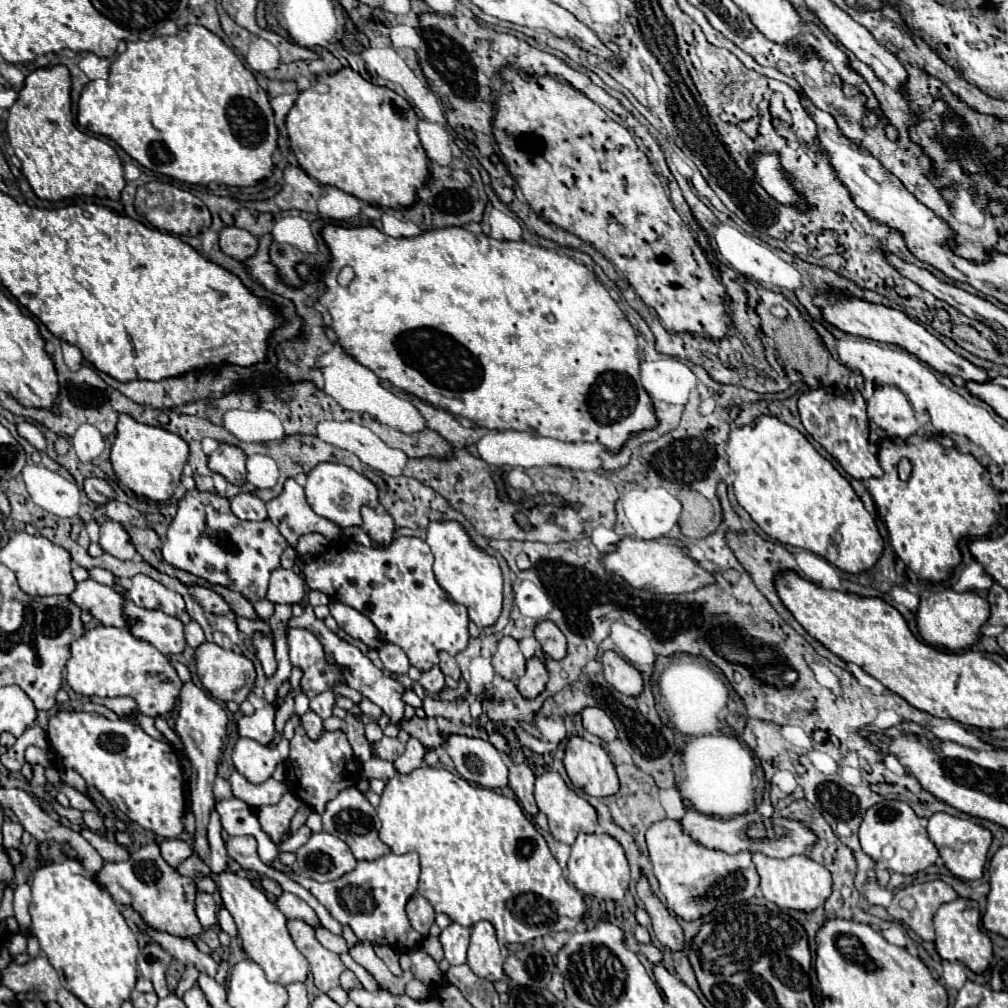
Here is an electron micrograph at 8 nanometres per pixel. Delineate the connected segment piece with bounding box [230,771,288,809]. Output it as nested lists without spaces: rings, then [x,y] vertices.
[[[236,771],[230,775],[230,785],[234,791],[234,797],[242,799],[246,805],[250,807],[260,807],[260,805],[274,805],[278,803],[278,799],[288,791],[284,781],[276,781],[276,779],[266,779],[260,785],[250,783],[246,777],[238,775]]]

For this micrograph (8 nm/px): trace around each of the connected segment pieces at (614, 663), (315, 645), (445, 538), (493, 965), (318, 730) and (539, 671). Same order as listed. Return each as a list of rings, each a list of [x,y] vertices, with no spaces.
[[[604,651],[602,665],[604,665],[604,677],[614,689],[618,689],[630,697],[636,697],[642,693],[640,671],[632,663],[628,663],[626,659],[622,659],[618,653]]]
[[[292,627],[288,631],[290,661],[294,667],[304,671],[302,691],[312,699],[314,695],[330,689],[334,681],[344,681],[338,673],[338,667],[330,667],[324,659],[324,649],[320,641],[306,629]]]
[[[432,521],[426,531],[426,543],[434,553],[434,573],[440,587],[456,601],[466,605],[470,619],[488,627],[496,623],[502,611],[502,571],[498,561],[480,549],[458,521]]]
[[[478,921],[472,927],[472,939],[468,947],[468,965],[470,969],[488,981],[504,979],[504,959],[500,955],[500,947],[492,923]]]
[[[306,711],[300,717],[300,723],[306,729],[306,733],[308,733],[310,739],[318,739],[322,735],[322,719],[314,711]]]
[[[532,657],[526,661],[526,673],[518,679],[518,691],[526,699],[538,697],[544,691],[546,681],[548,681],[546,665],[538,657]]]

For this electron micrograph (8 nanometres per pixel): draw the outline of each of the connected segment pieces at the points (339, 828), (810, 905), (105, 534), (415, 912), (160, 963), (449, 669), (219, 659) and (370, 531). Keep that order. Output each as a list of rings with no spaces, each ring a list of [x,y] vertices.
[[[348,787],[346,791],[340,791],[330,803],[326,803],[326,811],[322,815],[324,819],[324,831],[330,835],[338,835],[354,853],[358,861],[374,861],[386,853],[390,853],[390,847],[380,841],[378,831],[380,831],[380,819],[376,807],[366,799],[358,787]]]
[[[754,853],[752,861],[760,875],[760,889],[764,897],[776,903],[780,909],[798,909],[798,911],[814,911],[816,907],[824,905],[830,897],[832,877],[824,865],[812,861],[806,855],[792,855],[788,859],[774,859],[764,853]]]
[[[104,521],[100,525],[100,545],[106,553],[118,559],[132,559],[136,555],[126,529],[116,521]]]
[[[412,895],[406,903],[406,915],[410,925],[420,933],[420,935],[428,935],[430,925],[434,923],[434,909],[432,905],[422,897],[422,895]]]
[[[148,943],[144,947],[144,951],[138,957],[138,967],[140,973],[152,981],[156,995],[162,999],[166,995],[170,995],[170,989],[166,985],[166,967],[170,963],[170,955],[156,943]]]
[[[440,651],[440,669],[444,675],[450,675],[454,681],[460,679],[460,669],[458,669],[458,663],[452,655],[448,655],[446,651]]]
[[[202,643],[196,649],[196,673],[202,685],[212,693],[212,697],[220,701],[236,701],[236,703],[242,703],[248,699],[256,679],[254,663],[248,657],[244,657],[242,653],[222,649],[216,643]]]
[[[362,507],[362,531],[378,545],[390,545],[394,535],[394,519],[386,511]]]

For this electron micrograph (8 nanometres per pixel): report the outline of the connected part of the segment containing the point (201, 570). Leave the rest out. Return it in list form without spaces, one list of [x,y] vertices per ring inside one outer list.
[[[192,489],[178,503],[178,513],[168,527],[162,555],[170,565],[204,577],[212,585],[238,591],[254,603],[266,597],[270,573],[280,567],[280,555],[286,547],[286,539],[282,539],[270,519],[258,523],[242,521],[230,511],[228,499]]]

